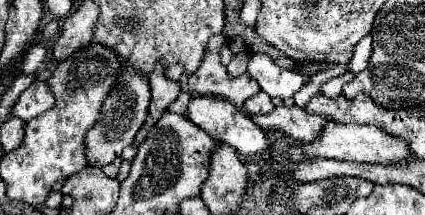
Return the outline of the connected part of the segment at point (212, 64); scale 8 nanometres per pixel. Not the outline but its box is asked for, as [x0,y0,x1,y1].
[189,36,261,108]

